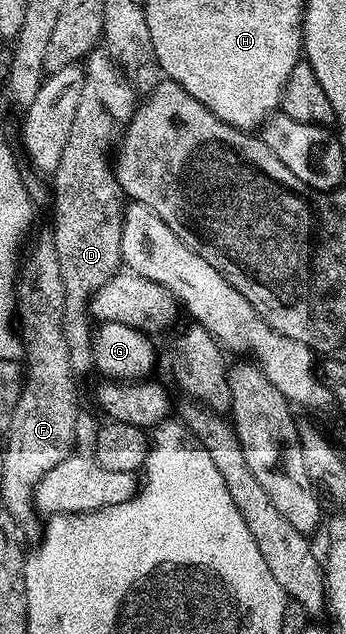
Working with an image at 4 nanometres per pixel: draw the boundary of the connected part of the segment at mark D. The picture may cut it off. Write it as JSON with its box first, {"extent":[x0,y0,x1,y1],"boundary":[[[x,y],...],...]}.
{"extent":[53,48,137,375],"boundary":[[[106,48],[92,49],[81,66],[84,86],[81,87],[81,95],[76,103],[76,114],[73,116],[68,142],[65,143],[60,163],[53,174],[53,240],[61,263],[61,283],[65,287],[63,334],[71,352],[71,372],[75,375],[92,372],[93,369],[93,321],[89,316],[91,296],[121,269],[121,227],[125,194],[117,183],[109,154],[116,142],[122,138],[123,130],[126,129],[137,106],[137,97],[135,99],[128,74],[120,69]]]}

